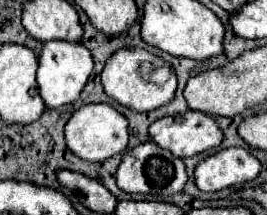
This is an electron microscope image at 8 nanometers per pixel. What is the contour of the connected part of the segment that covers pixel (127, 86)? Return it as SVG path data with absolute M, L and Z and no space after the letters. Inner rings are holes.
M122 47L122 49L118 49L116 53L112 53L108 57L108 61L106 61L104 69L102 69L102 85L104 85L104 91L108 93L108 97L116 99L118 103L122 103L122 105L126 105L126 107L130 107L130 109L134 109L138 113L148 113L152 109L158 109L160 105L166 105L168 101L172 101L174 91L176 91L176 75L174 73L170 73L168 81L162 83L162 85L156 85L156 83L144 79L140 75L140 67L146 61L156 65L156 67L162 65L162 61L156 55L152 55L150 51L146 51L146 49Z

